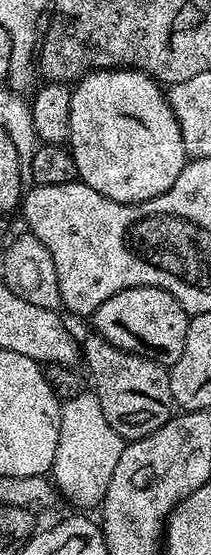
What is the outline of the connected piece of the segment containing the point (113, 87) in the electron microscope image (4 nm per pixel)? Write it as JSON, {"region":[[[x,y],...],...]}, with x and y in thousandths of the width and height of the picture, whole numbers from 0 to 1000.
{"region":[[[640,123],[445,126],[403,133],[393,141],[355,150],[341,162],[341,178],[332,180],[332,245],[322,247],[318,261],[351,281],[351,295],[360,297],[374,326],[403,328],[412,335],[445,339],[445,346],[483,346],[483,353],[502,353],[545,364],[687,364],[730,353],[768,353],[768,346],[787,346],[815,337],[825,324],[844,324],[882,290],[872,261],[863,259],[863,238],[815,200],[815,186],[787,175],[782,157],[744,148],[720,135]]]}

